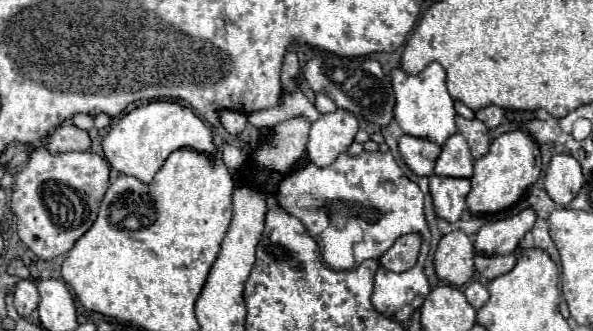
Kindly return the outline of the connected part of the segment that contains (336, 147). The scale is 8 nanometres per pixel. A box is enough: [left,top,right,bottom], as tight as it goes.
[308,110,358,166]

